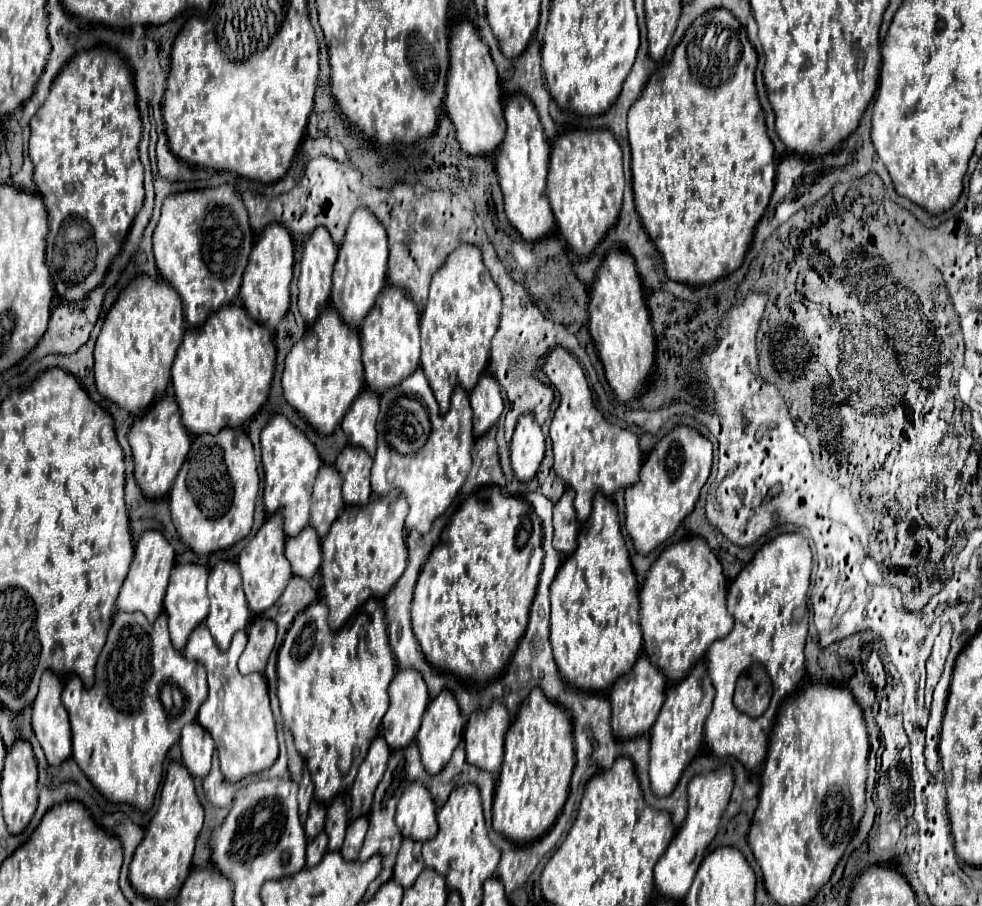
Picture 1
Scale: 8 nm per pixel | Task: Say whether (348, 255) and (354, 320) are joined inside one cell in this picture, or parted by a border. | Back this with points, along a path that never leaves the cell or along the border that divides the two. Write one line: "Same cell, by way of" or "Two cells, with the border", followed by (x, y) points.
Same cell, by way of (352, 275), (345, 298)

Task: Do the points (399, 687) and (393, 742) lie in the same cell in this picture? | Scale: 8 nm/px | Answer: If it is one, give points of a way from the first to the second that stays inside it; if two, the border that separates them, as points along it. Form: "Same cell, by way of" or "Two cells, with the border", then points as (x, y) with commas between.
Same cell, by way of (397, 715)

